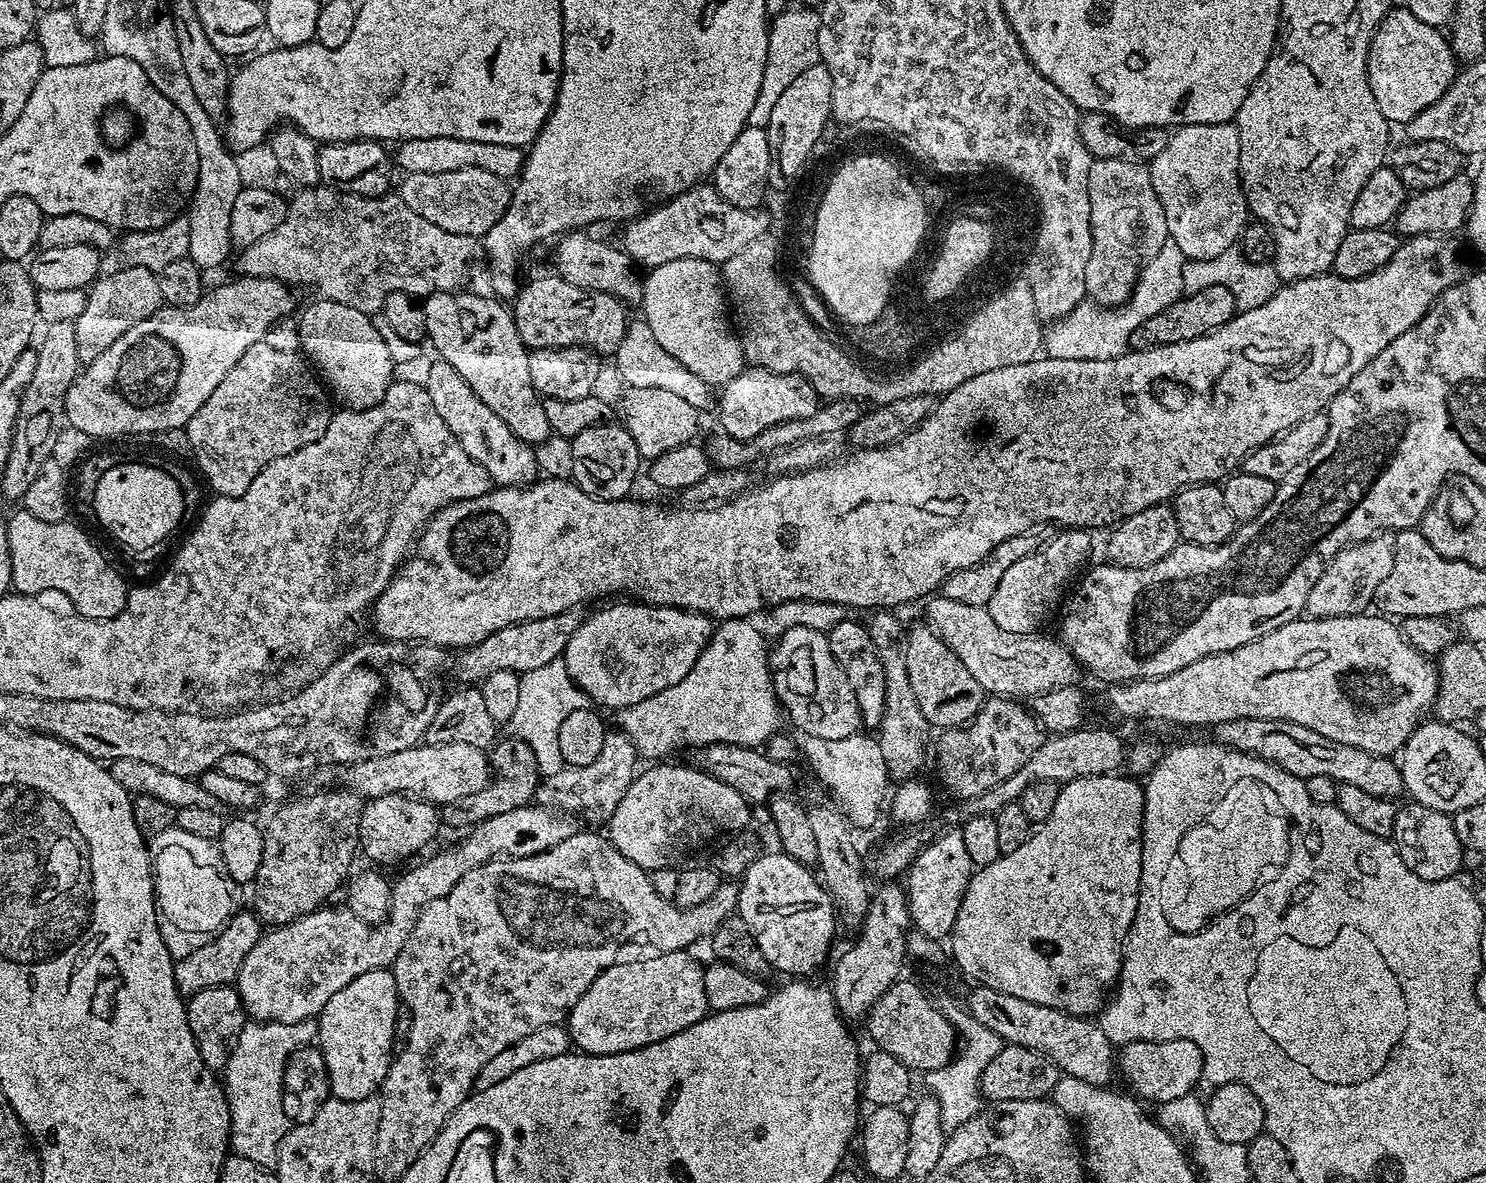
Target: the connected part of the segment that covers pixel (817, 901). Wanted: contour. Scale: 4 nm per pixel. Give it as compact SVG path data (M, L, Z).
M779 850L762 854L744 871L738 880L740 897L736 903L736 912L750 926L758 950L766 954L766 962L772 964L777 973L785 972L788 978L808 978L824 964L828 951L832 948L834 928L838 926L832 897L823 883L814 875L811 867L799 864L794 858L784 855Z

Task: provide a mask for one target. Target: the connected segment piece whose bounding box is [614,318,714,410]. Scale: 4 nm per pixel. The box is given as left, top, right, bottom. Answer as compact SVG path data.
M643 318L633 319L627 330L624 332L622 342L618 346L614 363L622 374L625 385L628 388L641 388L642 390L667 390L670 393L678 395L685 402L690 402L698 410L704 410L708 403L713 403L713 389L698 374L690 374L674 354L666 354L654 338L654 330L650 330L647 320Z

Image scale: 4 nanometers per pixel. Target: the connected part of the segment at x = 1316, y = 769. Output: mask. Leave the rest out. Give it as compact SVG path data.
M1238 718L1215 725L1211 732L1211 739L1215 743L1224 745L1233 753L1257 756L1266 762L1278 765L1290 774L1299 776L1303 781L1314 776L1325 776L1335 780L1337 784L1358 786L1358 790L1366 790L1366 794L1385 798L1396 798L1396 795L1401 795L1402 792L1400 769L1395 759L1370 754L1366 750L1346 746L1343 742L1334 742L1330 738L1322 738L1322 734L1314 734L1314 730L1298 726L1298 722Z

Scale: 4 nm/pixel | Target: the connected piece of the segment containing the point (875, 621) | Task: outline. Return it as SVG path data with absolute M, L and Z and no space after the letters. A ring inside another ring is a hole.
M876 610L866 620L870 634L870 642L874 642L874 650L878 650L878 662L882 662L882 674L886 676L886 706L882 714L882 722L878 729L878 739L882 746L882 758L886 758L886 770L893 781L911 780L924 764L924 751L929 751L928 732L930 725L922 714L922 706L918 706L918 698L914 698L914 689L910 687L910 678L906 678L904 665L904 649L902 647L902 628L897 613L892 610Z

